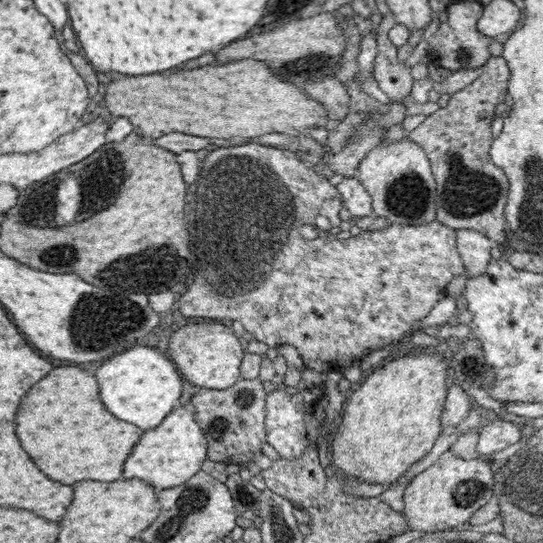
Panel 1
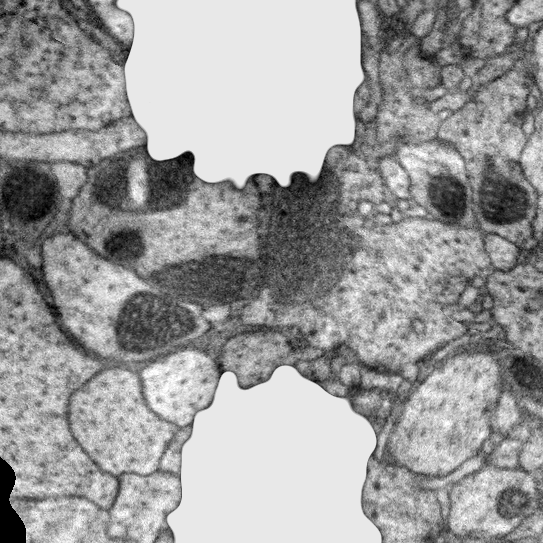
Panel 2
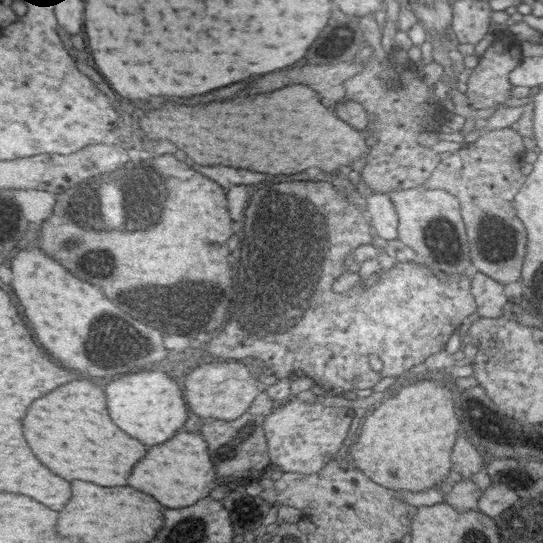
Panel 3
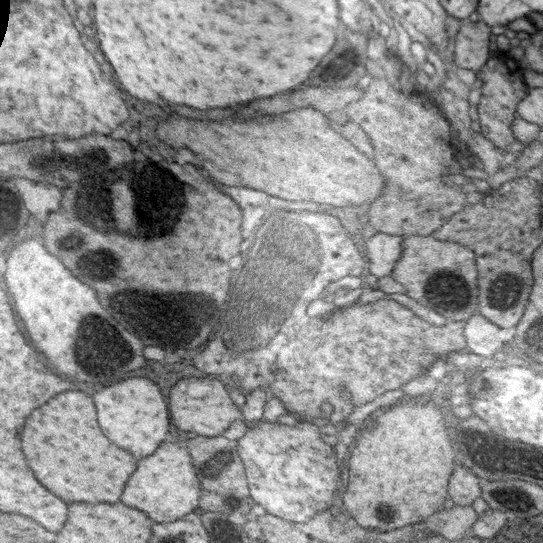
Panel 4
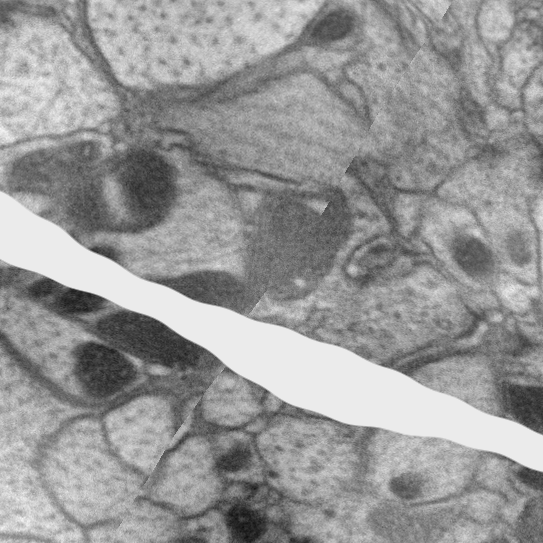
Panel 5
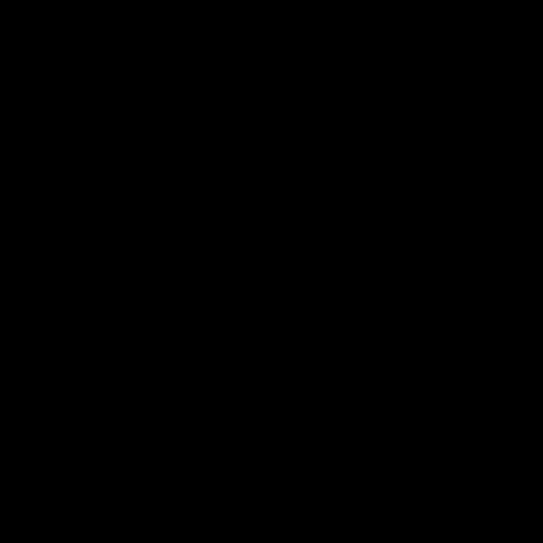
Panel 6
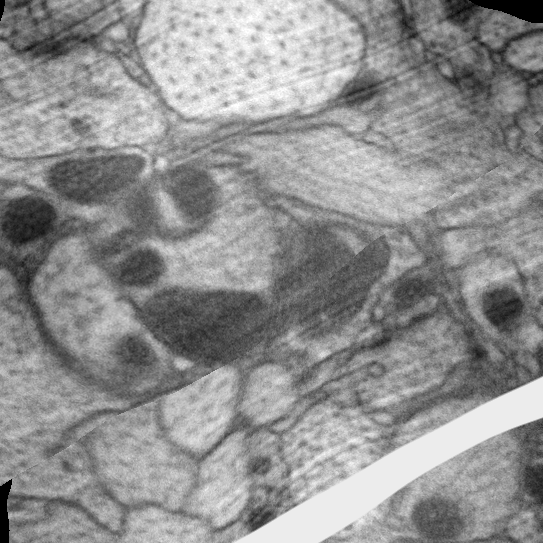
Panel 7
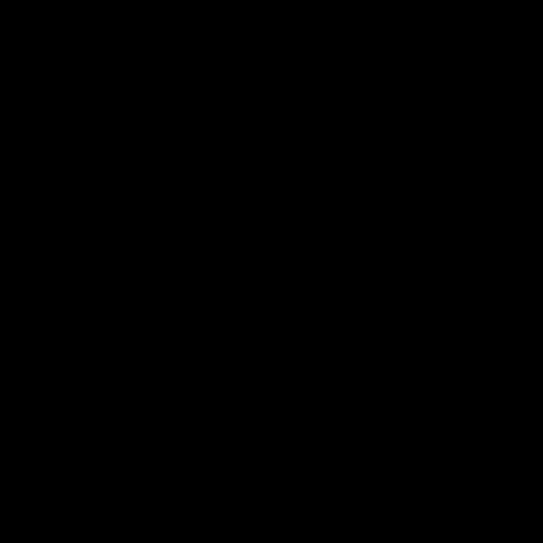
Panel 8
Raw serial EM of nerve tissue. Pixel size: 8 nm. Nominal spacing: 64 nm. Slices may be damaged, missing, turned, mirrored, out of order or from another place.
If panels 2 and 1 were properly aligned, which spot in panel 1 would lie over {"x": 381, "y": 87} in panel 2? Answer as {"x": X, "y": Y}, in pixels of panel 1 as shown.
{"x": 357, "y": 97}

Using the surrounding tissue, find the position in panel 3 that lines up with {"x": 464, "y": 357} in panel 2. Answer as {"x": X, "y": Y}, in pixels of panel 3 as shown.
{"x": 415, "y": 389}

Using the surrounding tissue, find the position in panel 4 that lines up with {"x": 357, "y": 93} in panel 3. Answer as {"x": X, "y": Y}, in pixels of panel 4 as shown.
{"x": 363, "y": 119}

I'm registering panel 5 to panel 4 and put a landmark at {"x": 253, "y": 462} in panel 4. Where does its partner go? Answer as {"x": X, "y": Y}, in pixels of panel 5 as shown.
{"x": 268, "y": 451}

